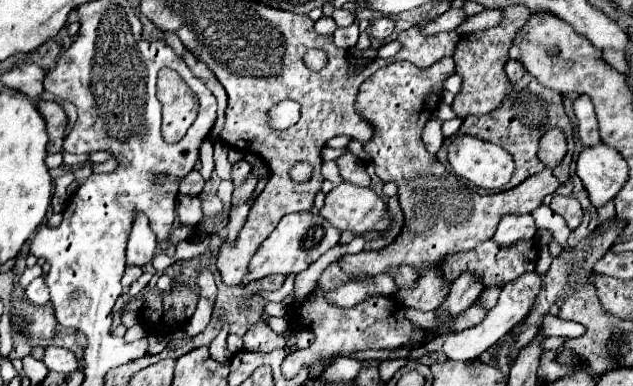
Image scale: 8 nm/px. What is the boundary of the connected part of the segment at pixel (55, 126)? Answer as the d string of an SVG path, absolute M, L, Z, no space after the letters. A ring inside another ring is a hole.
M38 99L36 107L46 121L46 131L48 131L48 153L62 153L62 141L66 135L66 113L64 109L54 103L54 101L44 101Z

